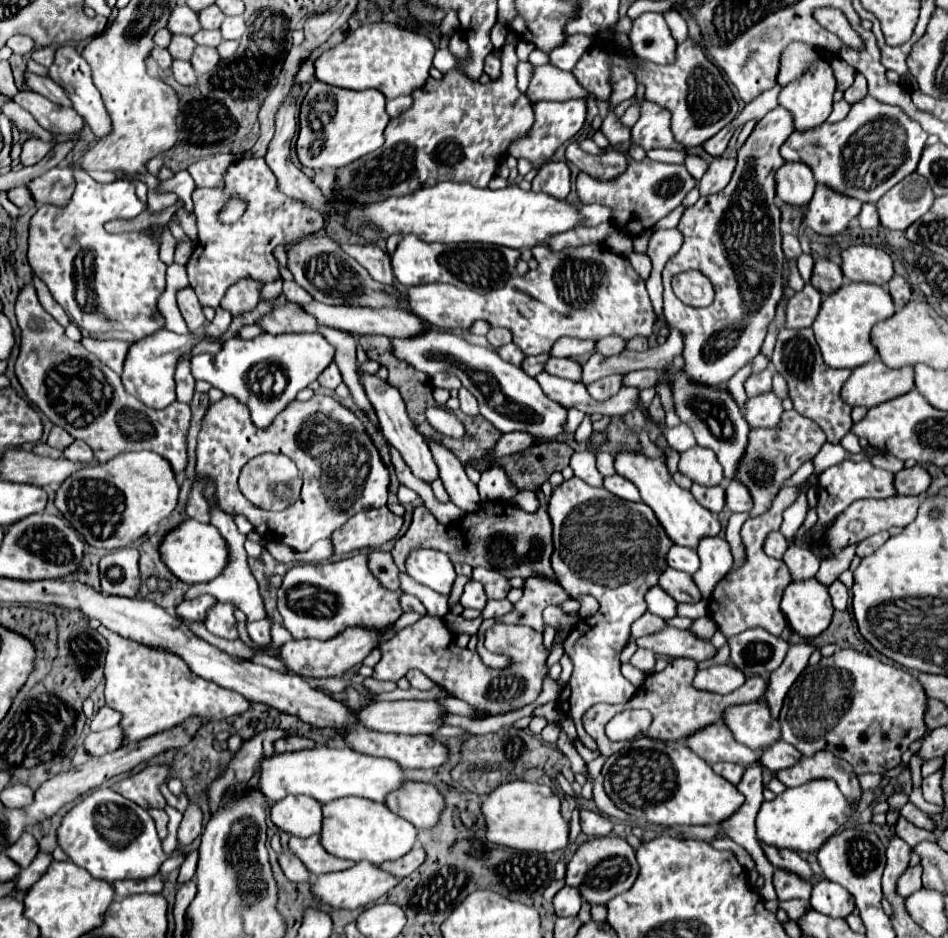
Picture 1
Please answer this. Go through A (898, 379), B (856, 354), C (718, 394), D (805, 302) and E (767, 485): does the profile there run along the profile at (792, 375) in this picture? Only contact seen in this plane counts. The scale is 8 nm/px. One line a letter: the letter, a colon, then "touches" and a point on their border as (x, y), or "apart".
A: touches (841, 391)
B: touches (822, 356)
C: apart
D: touches (797, 328)
E: touches (812, 421)

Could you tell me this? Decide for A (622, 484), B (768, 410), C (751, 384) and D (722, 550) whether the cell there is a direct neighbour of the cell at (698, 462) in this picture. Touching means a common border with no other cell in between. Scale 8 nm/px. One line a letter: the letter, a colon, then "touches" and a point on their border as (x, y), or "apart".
A: apart
B: apart
C: apart
D: apart

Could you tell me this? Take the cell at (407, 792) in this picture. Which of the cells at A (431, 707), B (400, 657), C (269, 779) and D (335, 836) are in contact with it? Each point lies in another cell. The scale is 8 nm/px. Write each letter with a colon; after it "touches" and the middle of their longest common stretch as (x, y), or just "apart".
A: apart
B: apart
C: touches (395, 790)
D: touches (400, 816)

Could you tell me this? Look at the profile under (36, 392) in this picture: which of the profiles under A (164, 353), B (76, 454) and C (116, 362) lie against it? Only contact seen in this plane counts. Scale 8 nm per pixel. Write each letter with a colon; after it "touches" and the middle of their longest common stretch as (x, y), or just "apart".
A: touches (139, 399)
B: touches (88, 445)
C: touches (98, 358)

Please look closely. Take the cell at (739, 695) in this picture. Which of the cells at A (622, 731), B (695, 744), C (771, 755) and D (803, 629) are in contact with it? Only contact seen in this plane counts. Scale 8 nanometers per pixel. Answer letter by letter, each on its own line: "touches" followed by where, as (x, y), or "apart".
A: touches (643, 710)
B: touches (700, 728)
C: apart
D: apart

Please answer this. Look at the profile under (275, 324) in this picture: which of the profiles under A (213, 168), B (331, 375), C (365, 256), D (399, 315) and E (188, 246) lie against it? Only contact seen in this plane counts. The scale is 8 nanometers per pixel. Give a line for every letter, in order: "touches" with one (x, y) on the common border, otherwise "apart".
A: apart
B: apart
C: apart
D: touches (309, 314)
E: apart

